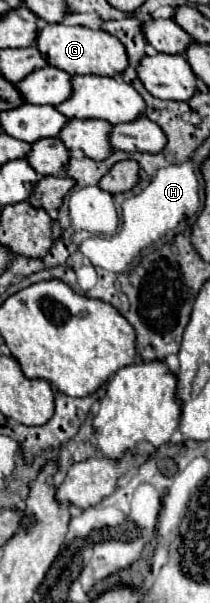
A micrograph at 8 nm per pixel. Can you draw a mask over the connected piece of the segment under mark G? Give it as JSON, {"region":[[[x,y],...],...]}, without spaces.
{"region":[[[47,24],[37,32],[35,46],[51,66],[67,74],[119,76],[127,68],[125,46],[119,42],[119,38],[103,30],[89,30],[83,26],[65,26],[65,24]]]}

